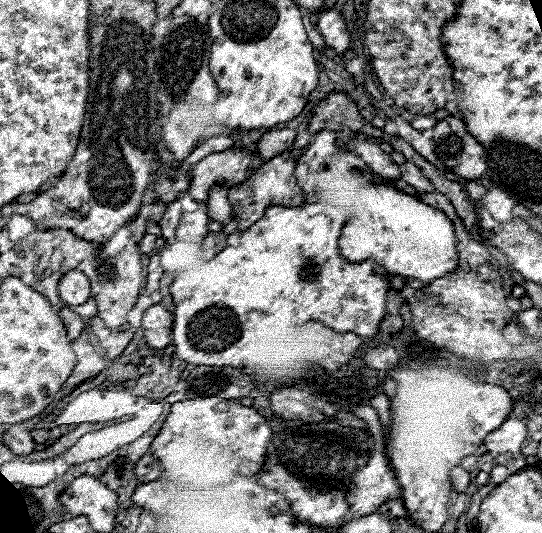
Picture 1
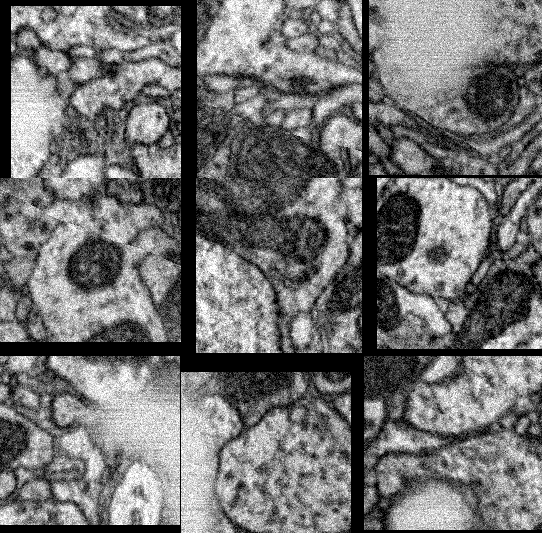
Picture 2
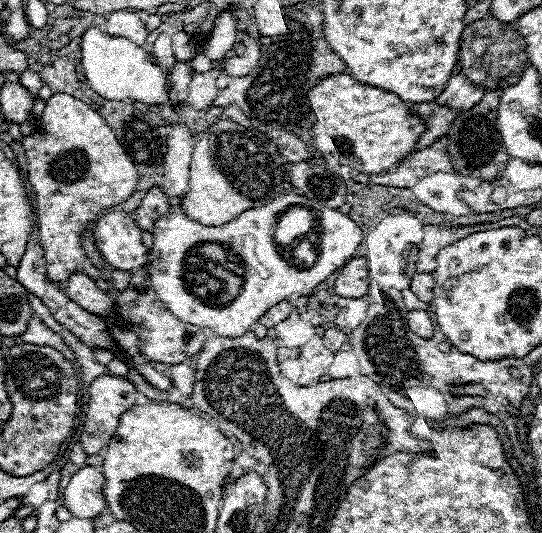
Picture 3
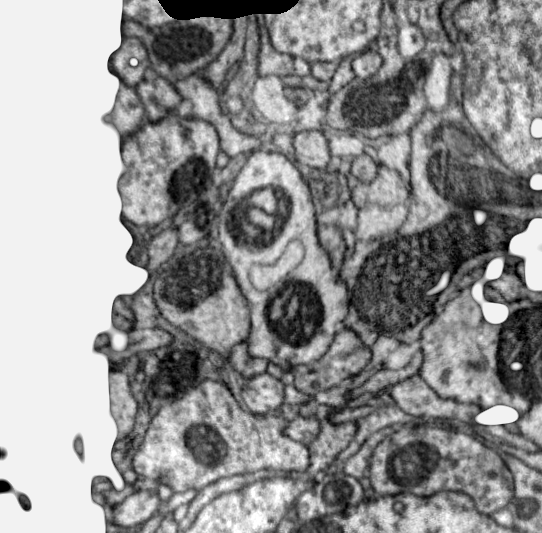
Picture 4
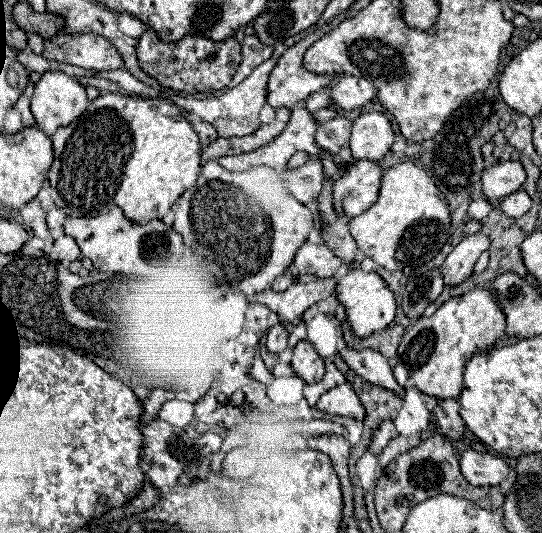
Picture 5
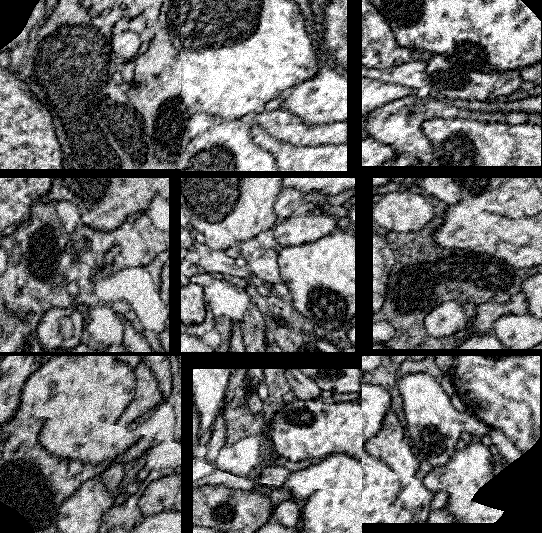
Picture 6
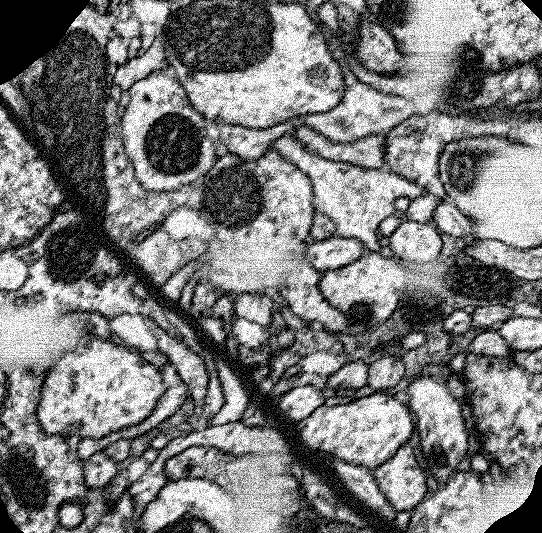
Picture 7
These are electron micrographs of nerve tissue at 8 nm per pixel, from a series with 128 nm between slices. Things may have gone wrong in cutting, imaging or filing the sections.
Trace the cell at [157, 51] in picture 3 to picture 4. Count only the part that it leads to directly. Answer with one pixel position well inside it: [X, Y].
[135, 341]

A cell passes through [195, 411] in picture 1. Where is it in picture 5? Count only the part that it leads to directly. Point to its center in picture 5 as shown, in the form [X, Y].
[432, 358]

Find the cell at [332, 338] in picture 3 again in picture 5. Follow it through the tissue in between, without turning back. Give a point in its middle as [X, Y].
[277, 340]

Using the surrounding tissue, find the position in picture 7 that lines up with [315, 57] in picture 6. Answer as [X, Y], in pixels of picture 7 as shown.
[323, 71]

